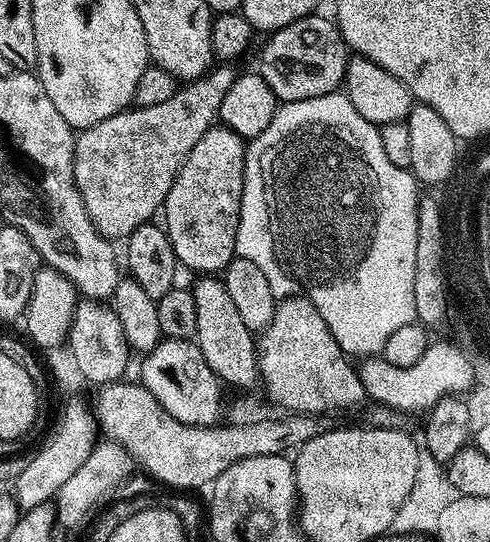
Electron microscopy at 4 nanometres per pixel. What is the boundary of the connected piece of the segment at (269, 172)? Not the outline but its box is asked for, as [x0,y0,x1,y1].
[236,91,421,355]

